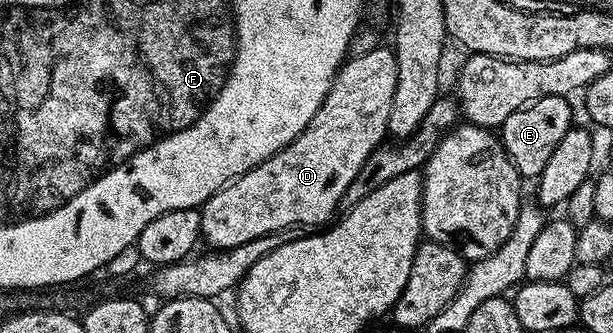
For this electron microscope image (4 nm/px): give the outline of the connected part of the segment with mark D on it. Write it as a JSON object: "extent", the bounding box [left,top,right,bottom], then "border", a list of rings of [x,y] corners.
{"extent":[199,44,397,250],"border":[[[381,44],[360,58],[348,57],[335,73],[335,83],[325,96],[313,120],[285,148],[269,156],[261,164],[222,186],[209,201],[204,202],[199,216],[202,241],[215,250],[231,250],[257,236],[297,225],[319,228],[332,221],[331,213],[340,209],[345,188],[353,184],[367,157],[388,137],[389,112],[393,108],[393,92],[397,92],[397,60],[394,49]]]}

